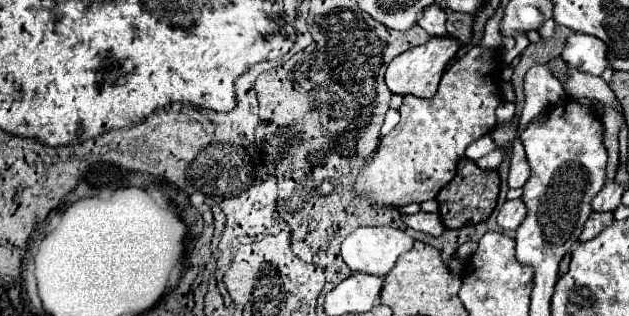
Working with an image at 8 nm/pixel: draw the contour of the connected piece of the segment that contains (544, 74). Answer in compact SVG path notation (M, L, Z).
M535 64L525 76L525 108L519 120L519 134L527 130L529 122L543 110L547 100L563 102L567 100L567 92L561 84L555 82L545 64Z

